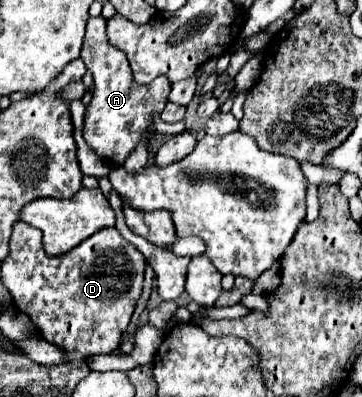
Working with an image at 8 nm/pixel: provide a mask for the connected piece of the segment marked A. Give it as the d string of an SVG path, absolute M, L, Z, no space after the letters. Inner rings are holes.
M100 16L90 17L87 22L87 34L85 34L85 42L81 48L81 58L85 62L85 66L91 70L93 74L93 82L95 82L95 92L93 92L93 100L89 104L89 110L85 112L85 142L105 160L113 162L113 164L123 164L125 158L129 156L129 152L137 146L137 142L141 140L145 128L151 124L151 118L155 114L161 114L165 104L167 104L167 96L171 92L171 84L169 80L165 80L163 76L155 82L149 84L149 88L139 88L139 84L135 84L129 62L125 52L113 48L106 37L107 20Z

